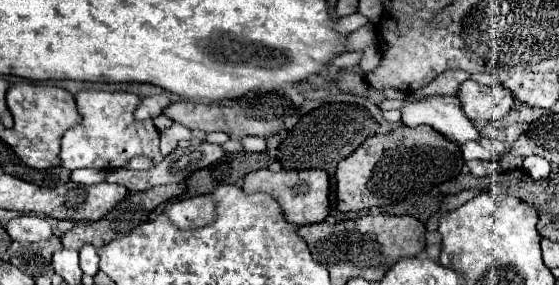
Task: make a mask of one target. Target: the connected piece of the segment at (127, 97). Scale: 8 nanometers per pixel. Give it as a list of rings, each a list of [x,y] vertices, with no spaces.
[[[80,91],[76,93],[76,105],[82,113],[82,123],[68,129],[62,139],[62,165],[74,169],[116,169],[126,165],[134,155],[152,157],[156,163],[162,161],[158,153],[160,133],[152,121],[134,121],[134,109],[140,99],[132,93],[108,93],[108,91]]]

